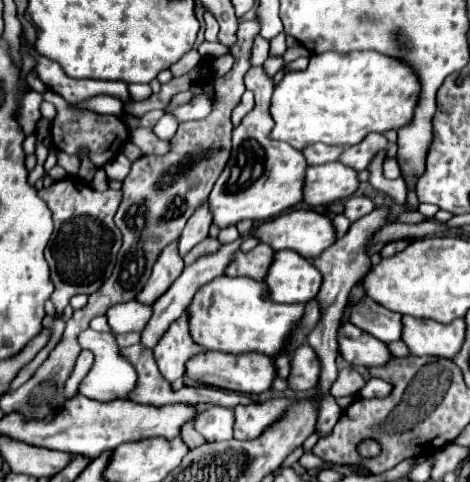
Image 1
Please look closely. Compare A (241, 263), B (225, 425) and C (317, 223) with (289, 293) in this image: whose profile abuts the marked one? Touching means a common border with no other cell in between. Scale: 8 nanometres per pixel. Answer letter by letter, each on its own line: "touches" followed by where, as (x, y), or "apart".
A: touches (270, 266)
B: apart
C: touches (295, 252)

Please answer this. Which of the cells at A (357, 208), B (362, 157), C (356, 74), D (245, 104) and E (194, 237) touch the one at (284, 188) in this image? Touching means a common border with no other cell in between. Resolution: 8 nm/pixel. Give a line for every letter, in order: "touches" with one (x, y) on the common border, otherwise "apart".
A: apart
B: apart
C: touches (272, 125)
D: touches (251, 109)
E: touches (210, 213)

